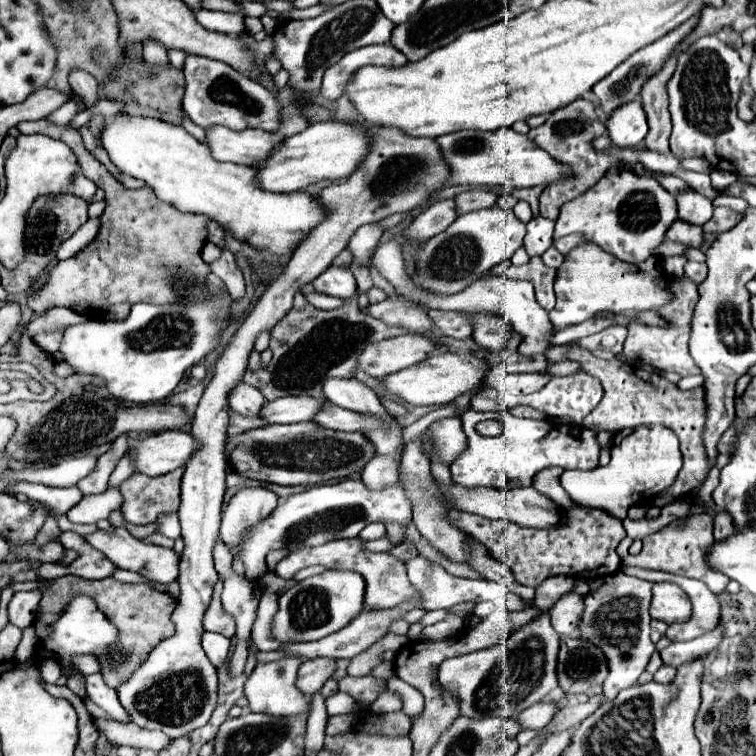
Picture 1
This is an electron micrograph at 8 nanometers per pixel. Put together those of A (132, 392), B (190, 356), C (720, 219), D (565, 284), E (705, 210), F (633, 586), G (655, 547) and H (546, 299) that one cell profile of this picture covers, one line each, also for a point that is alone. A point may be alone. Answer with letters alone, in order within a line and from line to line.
A B
C
D
E
F
G
H

